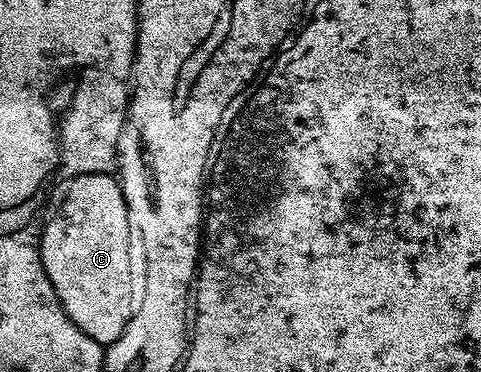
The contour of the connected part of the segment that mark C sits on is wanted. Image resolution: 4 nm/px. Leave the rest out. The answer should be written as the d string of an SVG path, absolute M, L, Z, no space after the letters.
M90 173L74 178L70 182L67 194L59 205L59 210L41 229L39 254L45 267L45 275L49 283L53 283L53 291L69 319L89 339L104 347L113 344L125 331L129 319L137 315L137 307L141 307L141 299L145 299L145 275L147 274L147 258L142 248L133 240L133 230L129 211L125 203L123 186L109 173Z

